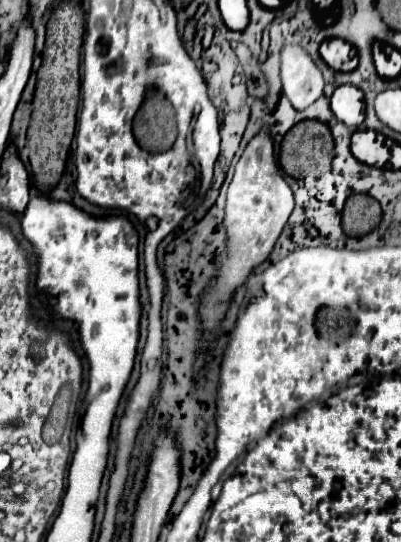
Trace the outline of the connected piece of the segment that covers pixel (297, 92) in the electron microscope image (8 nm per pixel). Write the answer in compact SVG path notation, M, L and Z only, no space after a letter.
M285 46L281 54L283 92L295 110L309 108L323 94L323 74L301 46Z

